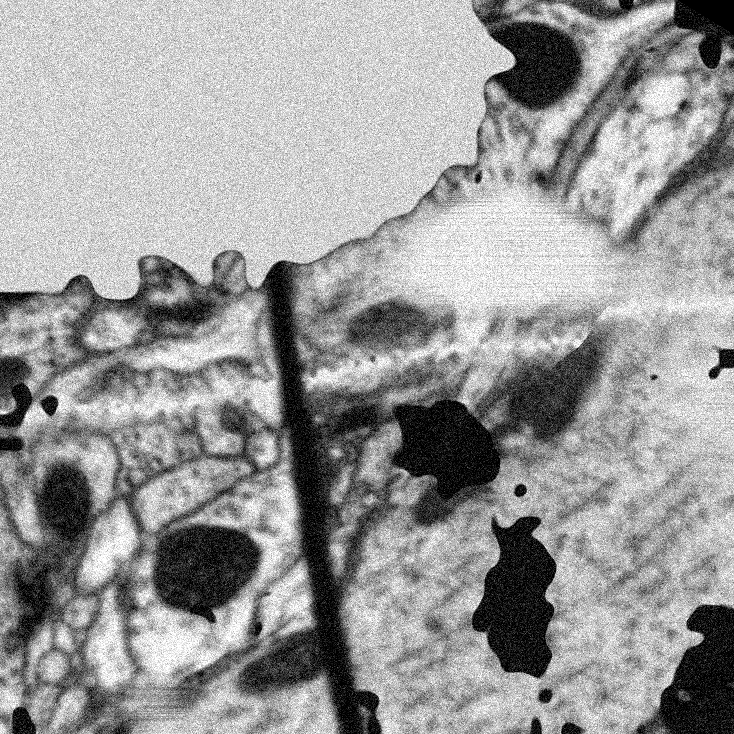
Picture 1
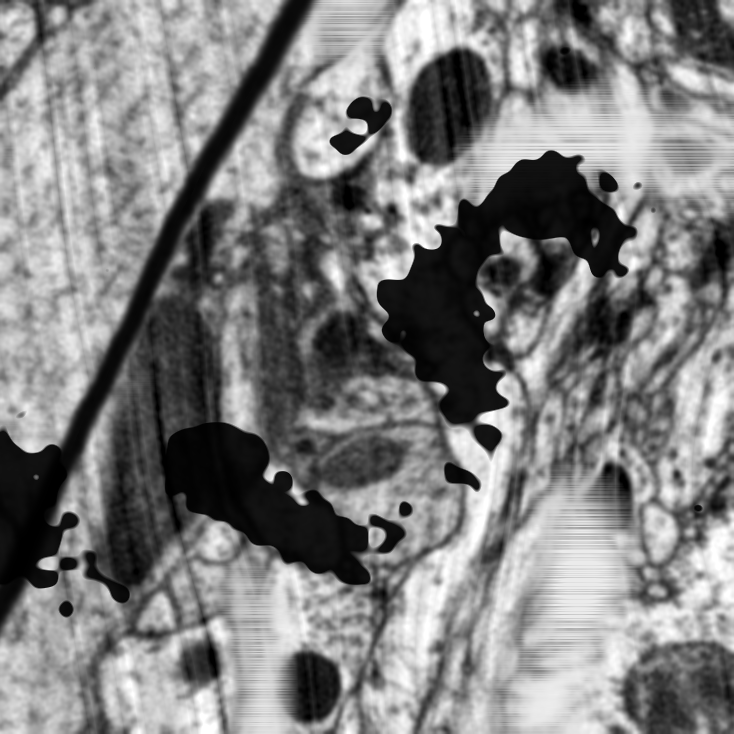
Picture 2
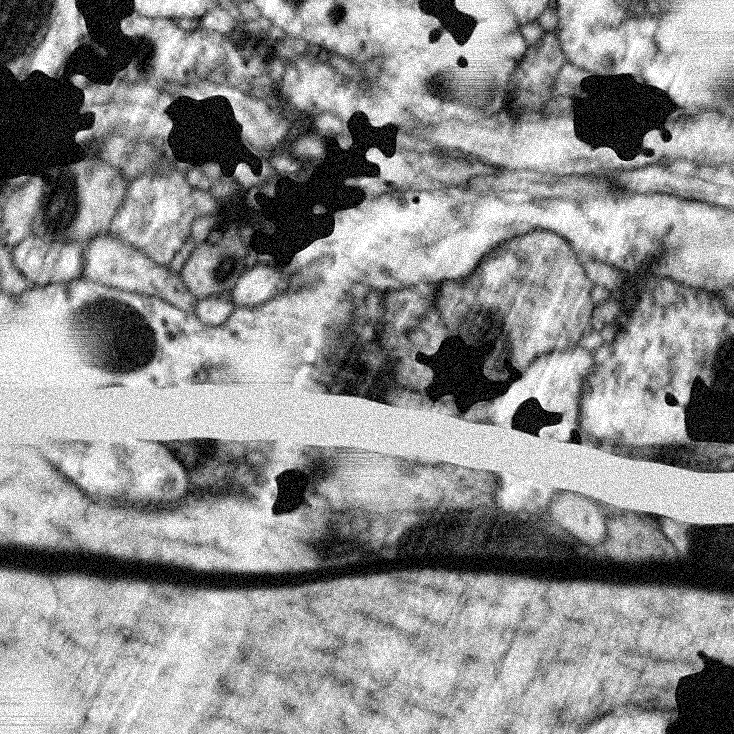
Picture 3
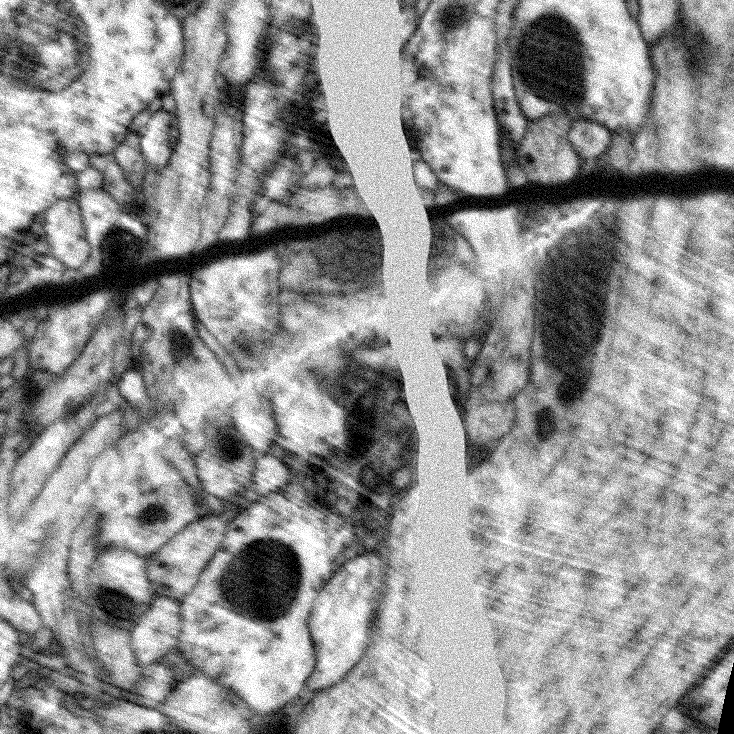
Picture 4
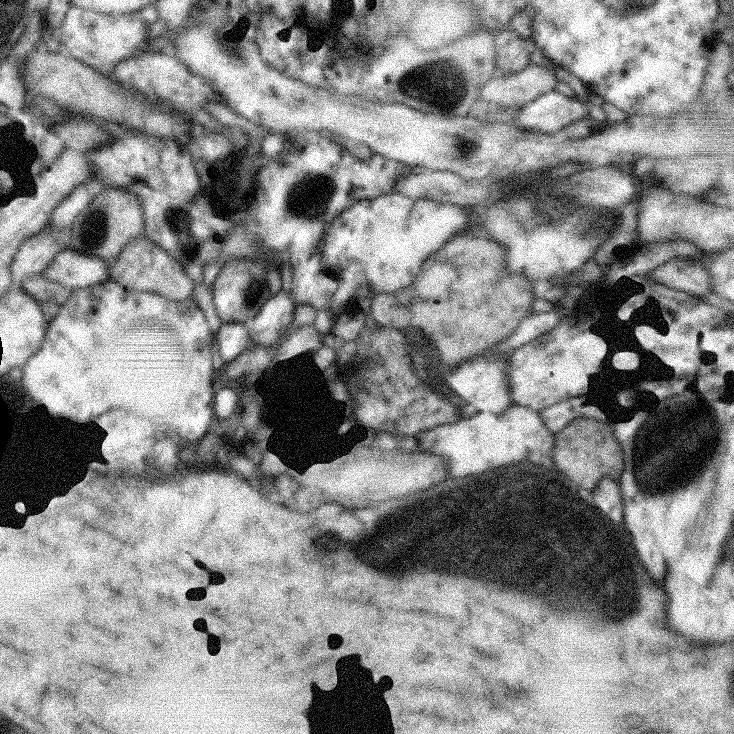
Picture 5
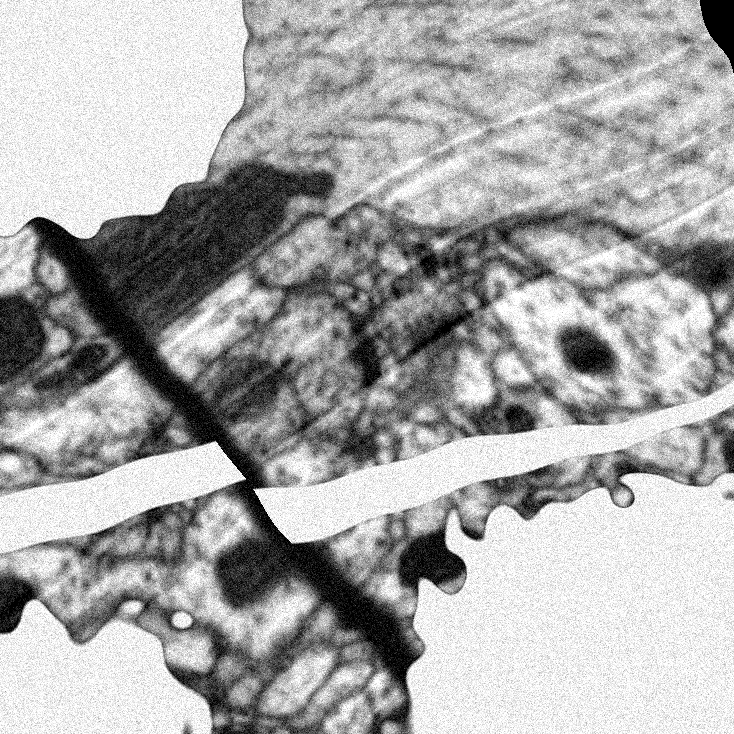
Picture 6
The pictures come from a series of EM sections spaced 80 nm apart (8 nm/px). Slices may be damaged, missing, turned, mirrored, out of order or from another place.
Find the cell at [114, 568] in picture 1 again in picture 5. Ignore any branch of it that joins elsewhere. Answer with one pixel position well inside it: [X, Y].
[74, 270]

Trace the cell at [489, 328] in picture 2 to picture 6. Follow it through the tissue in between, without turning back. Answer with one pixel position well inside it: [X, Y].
[473, 386]

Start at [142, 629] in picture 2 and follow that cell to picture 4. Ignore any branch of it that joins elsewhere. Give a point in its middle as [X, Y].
[586, 138]

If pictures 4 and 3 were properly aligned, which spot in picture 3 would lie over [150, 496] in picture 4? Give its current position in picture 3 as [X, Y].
[164, 209]

